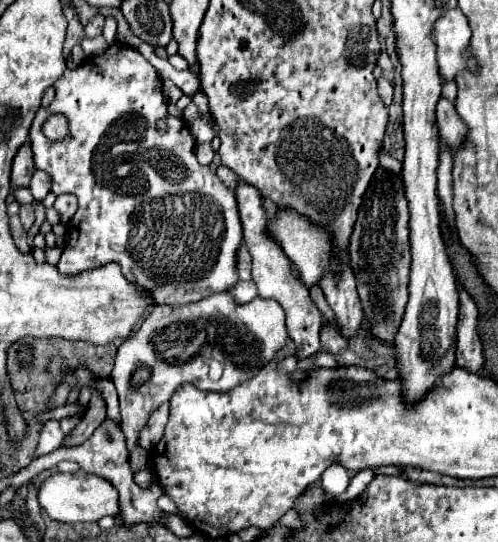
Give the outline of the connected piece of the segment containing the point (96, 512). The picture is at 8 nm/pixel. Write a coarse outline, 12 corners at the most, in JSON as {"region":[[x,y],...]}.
{"region":[[77,471],[53,473],[39,505],[69,525],[115,517],[113,483]]}

